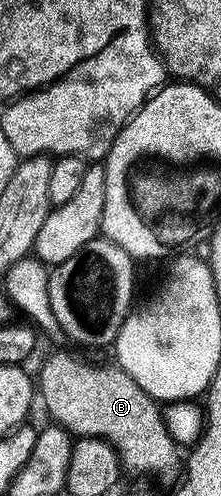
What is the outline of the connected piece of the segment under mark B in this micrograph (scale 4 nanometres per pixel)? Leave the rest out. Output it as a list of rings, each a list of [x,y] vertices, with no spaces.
[[[52,354],[44,362],[44,367],[38,374],[38,398],[48,409],[51,421],[57,426],[67,430],[77,439],[101,438],[116,449],[117,456],[125,471],[133,470],[136,474],[164,474],[172,470],[176,465],[181,465],[182,458],[176,455],[178,445],[168,431],[165,422],[165,411],[161,403],[150,397],[125,370],[119,365],[95,366],[92,362],[83,362],[72,354]]]

